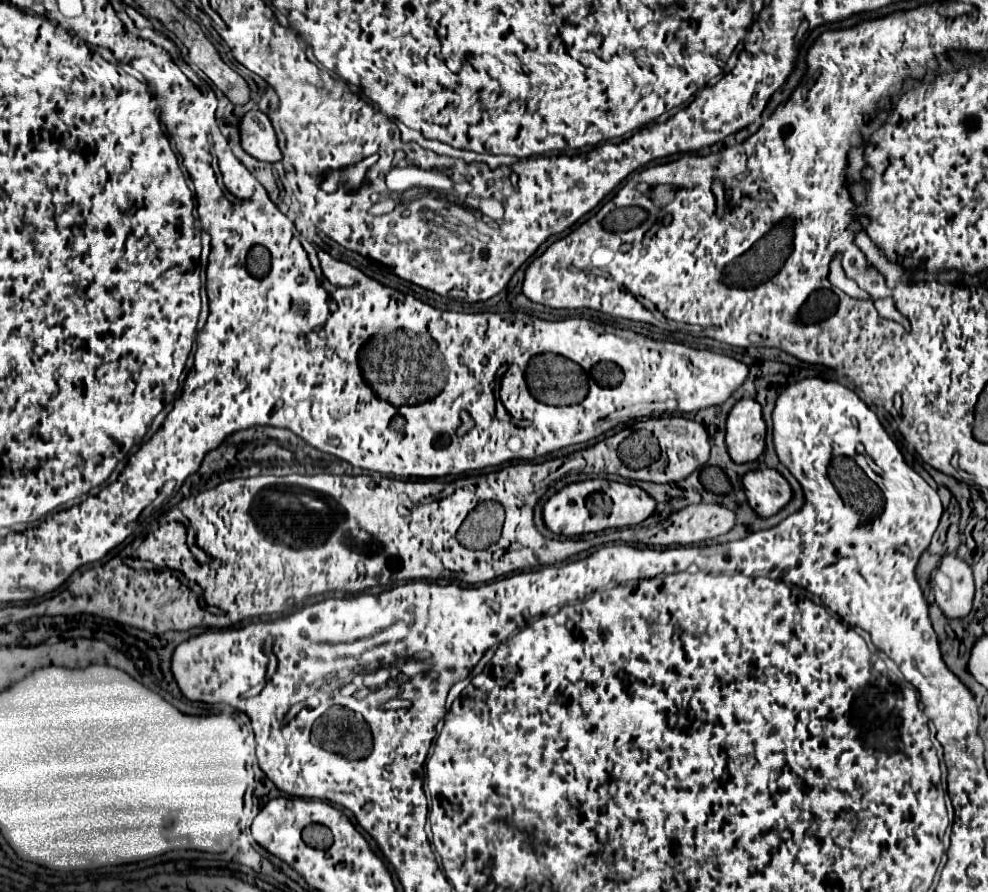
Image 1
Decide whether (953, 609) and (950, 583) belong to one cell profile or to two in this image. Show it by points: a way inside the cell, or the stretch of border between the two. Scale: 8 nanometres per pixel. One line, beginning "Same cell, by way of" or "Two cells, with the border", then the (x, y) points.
Same cell, by way of (955, 595)

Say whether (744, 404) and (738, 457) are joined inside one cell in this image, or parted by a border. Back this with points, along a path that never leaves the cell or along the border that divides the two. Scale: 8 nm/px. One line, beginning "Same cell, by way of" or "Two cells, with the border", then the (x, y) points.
Same cell, by way of (741, 431)

